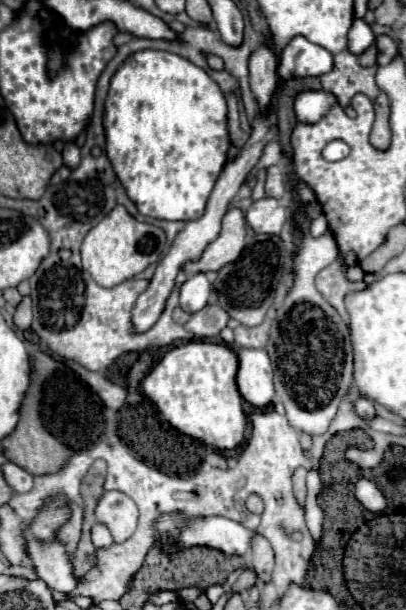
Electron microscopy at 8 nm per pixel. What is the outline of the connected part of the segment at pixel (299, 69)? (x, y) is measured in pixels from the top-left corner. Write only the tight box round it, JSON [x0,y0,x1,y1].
[277,37,333,87]

